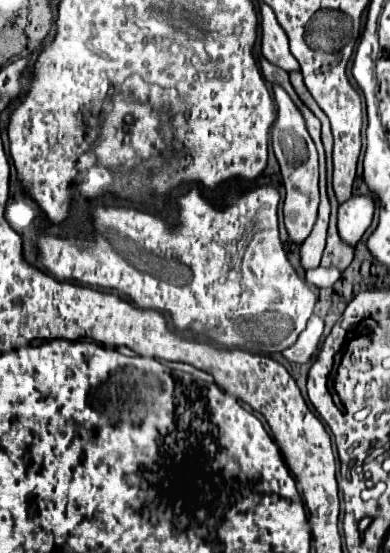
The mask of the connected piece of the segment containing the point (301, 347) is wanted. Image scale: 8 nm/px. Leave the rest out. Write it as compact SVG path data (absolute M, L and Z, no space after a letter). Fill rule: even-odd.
M312 316L308 320L308 326L304 328L304 332L298 336L296 344L292 344L290 348L286 348L282 352L282 356L288 360L288 362L298 362L298 364L304 364L308 362L316 350L318 350L318 344L320 344L320 336L324 332L324 318L320 316Z

